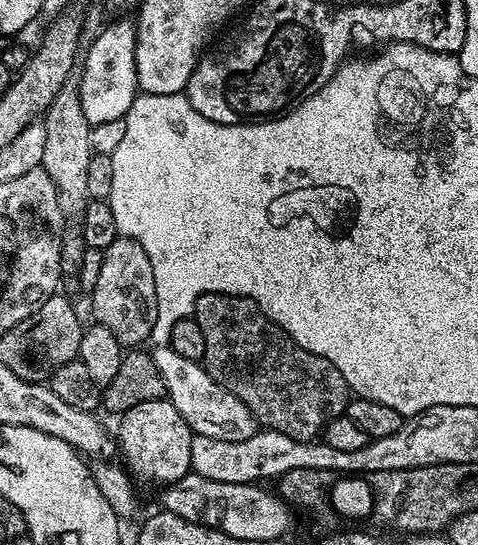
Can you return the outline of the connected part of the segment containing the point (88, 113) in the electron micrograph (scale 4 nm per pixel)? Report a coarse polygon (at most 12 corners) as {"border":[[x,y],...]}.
{"border":[[107,22],[81,60],[91,125],[125,119],[140,92],[137,26]]}

